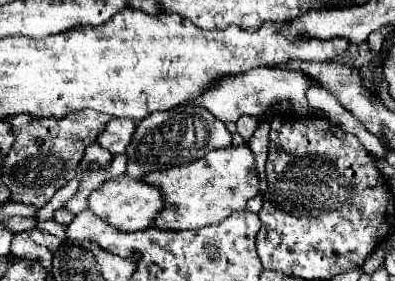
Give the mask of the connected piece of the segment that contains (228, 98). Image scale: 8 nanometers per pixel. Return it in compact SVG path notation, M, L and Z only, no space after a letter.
M265 67L265 69L247 71L243 75L227 75L227 77L219 79L219 83L215 83L215 87L205 91L199 99L191 101L191 105L209 109L223 123L237 121L241 115L261 117L269 105L279 103L279 101L289 101L297 115L309 115L311 107L305 99L305 93L309 87L315 87L315 83L311 83L311 79L303 79L303 75L299 75L299 71L267 69Z

